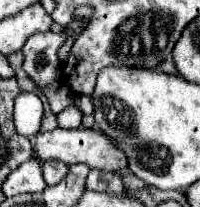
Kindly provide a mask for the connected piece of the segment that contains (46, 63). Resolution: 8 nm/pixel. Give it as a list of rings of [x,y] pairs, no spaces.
[[[79,20],[71,22],[67,26],[65,34],[33,34],[25,46],[23,46],[23,70],[25,74],[35,82],[37,90],[47,88],[51,82],[57,80],[59,76],[59,58],[57,58],[57,50],[61,48],[61,44],[65,42],[67,34],[73,32],[81,32],[83,24]]]

